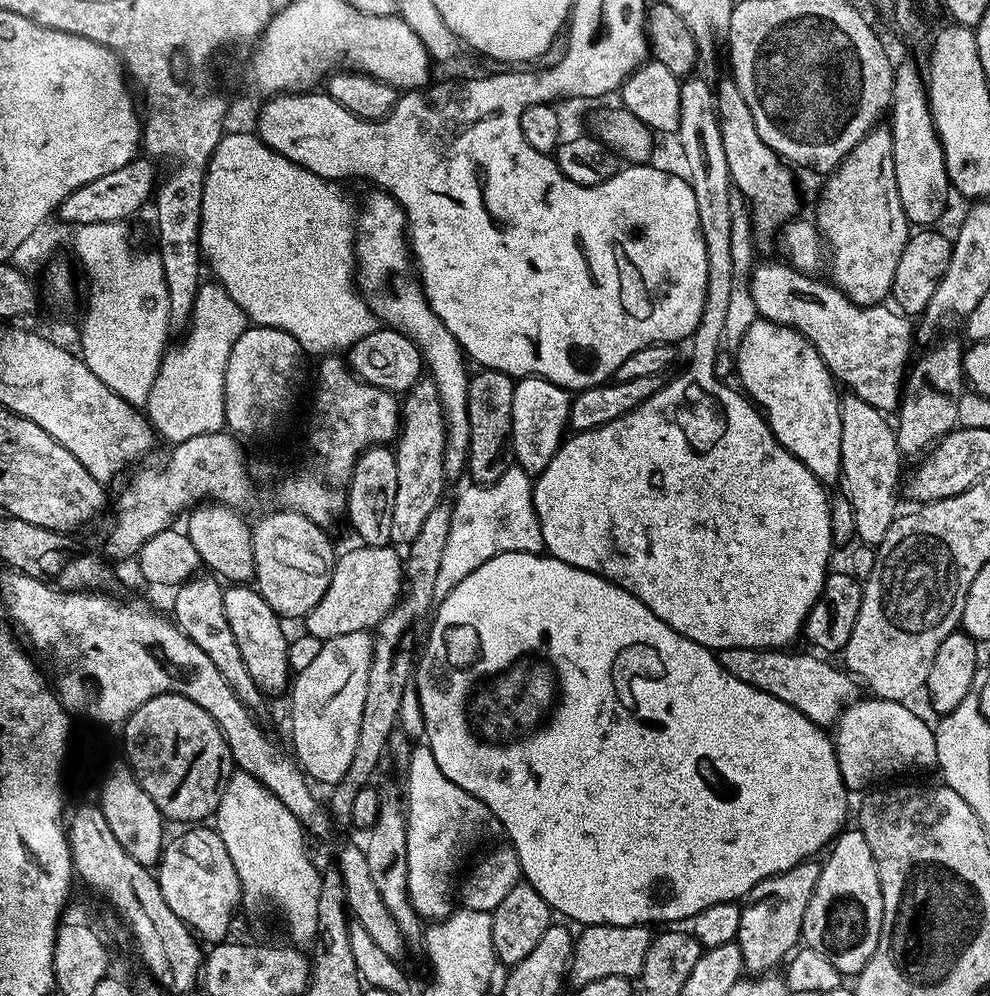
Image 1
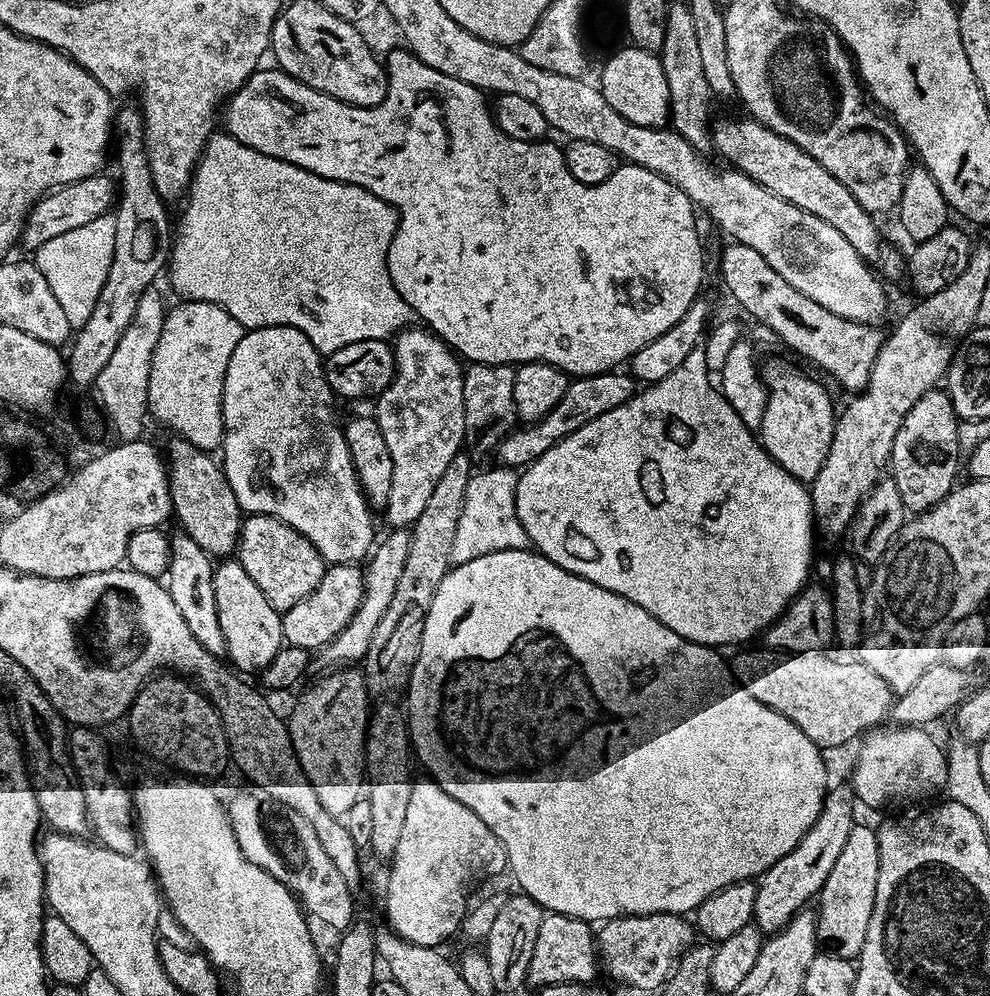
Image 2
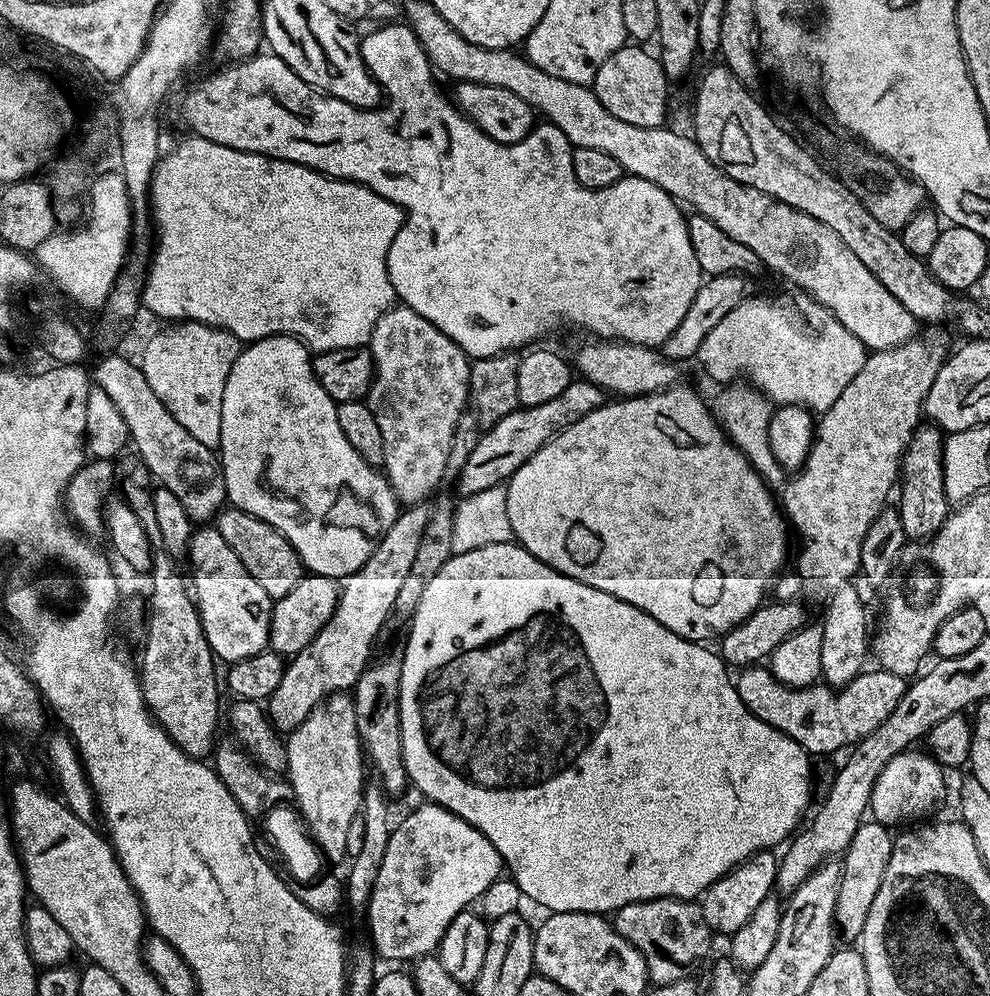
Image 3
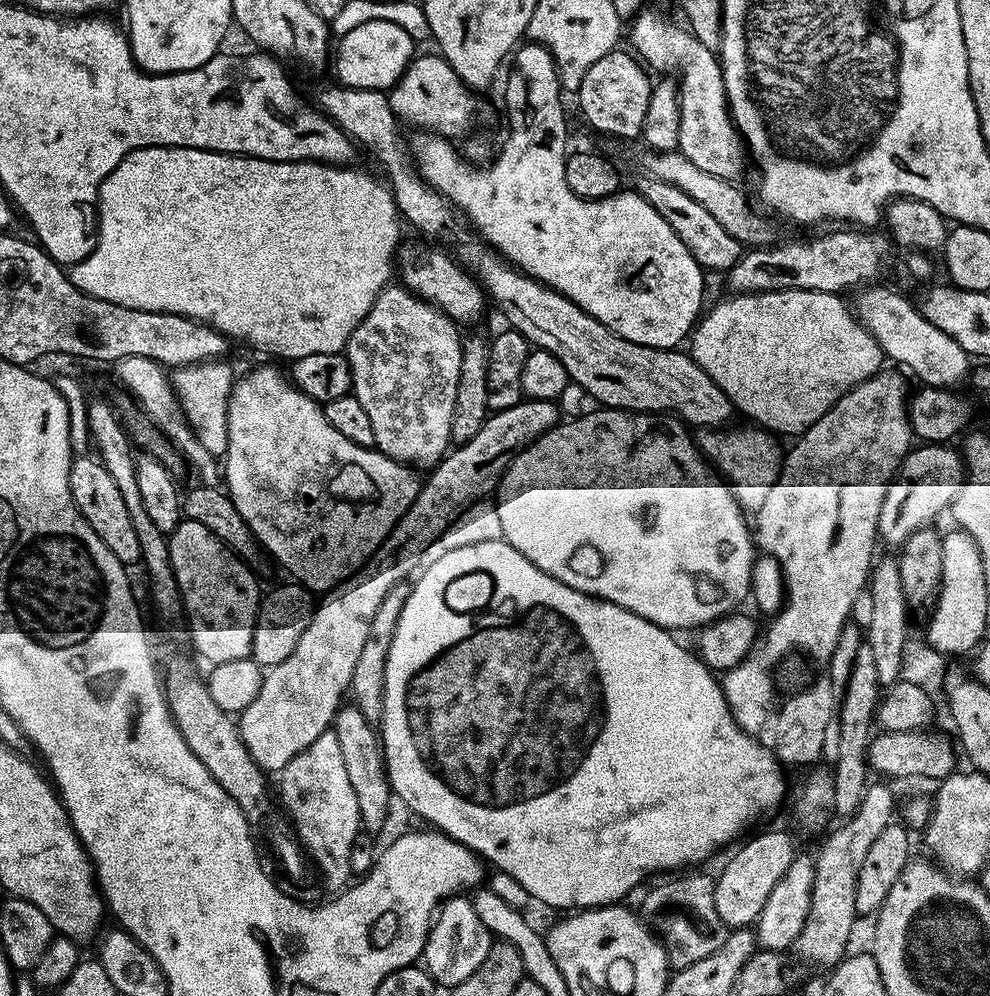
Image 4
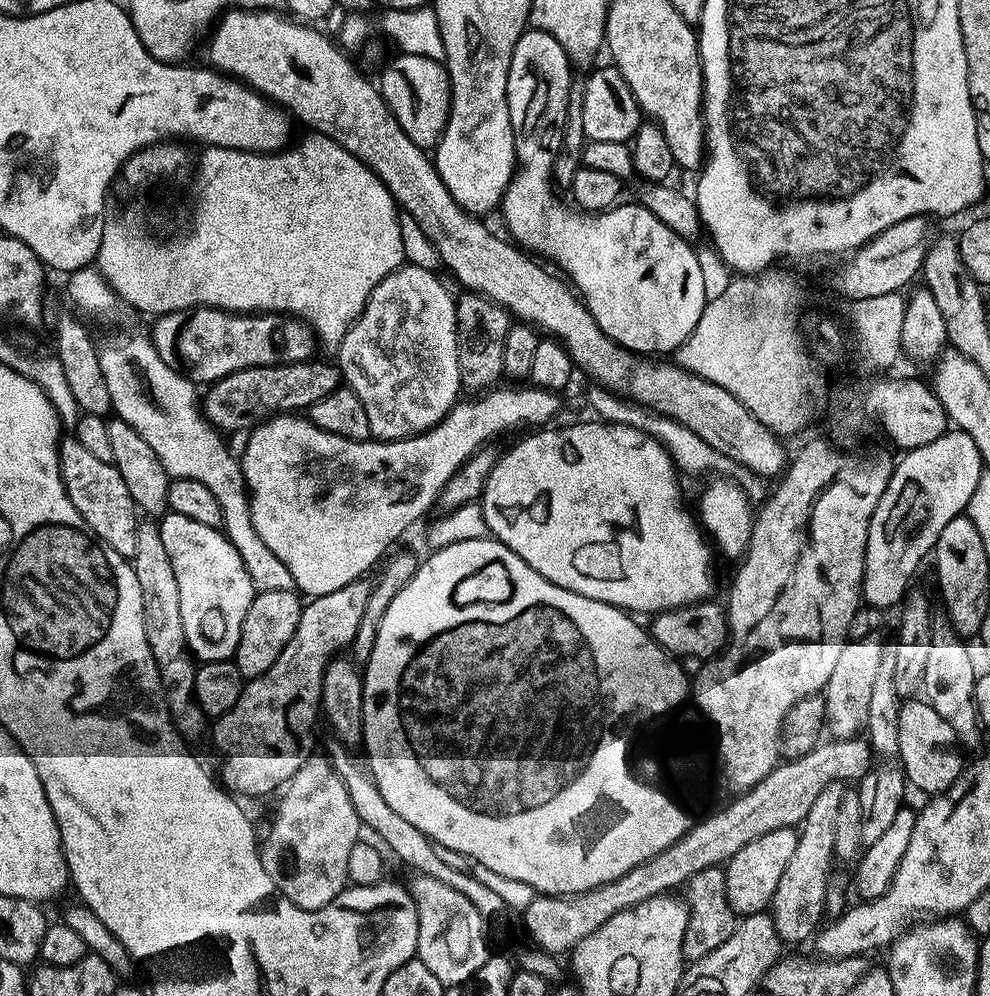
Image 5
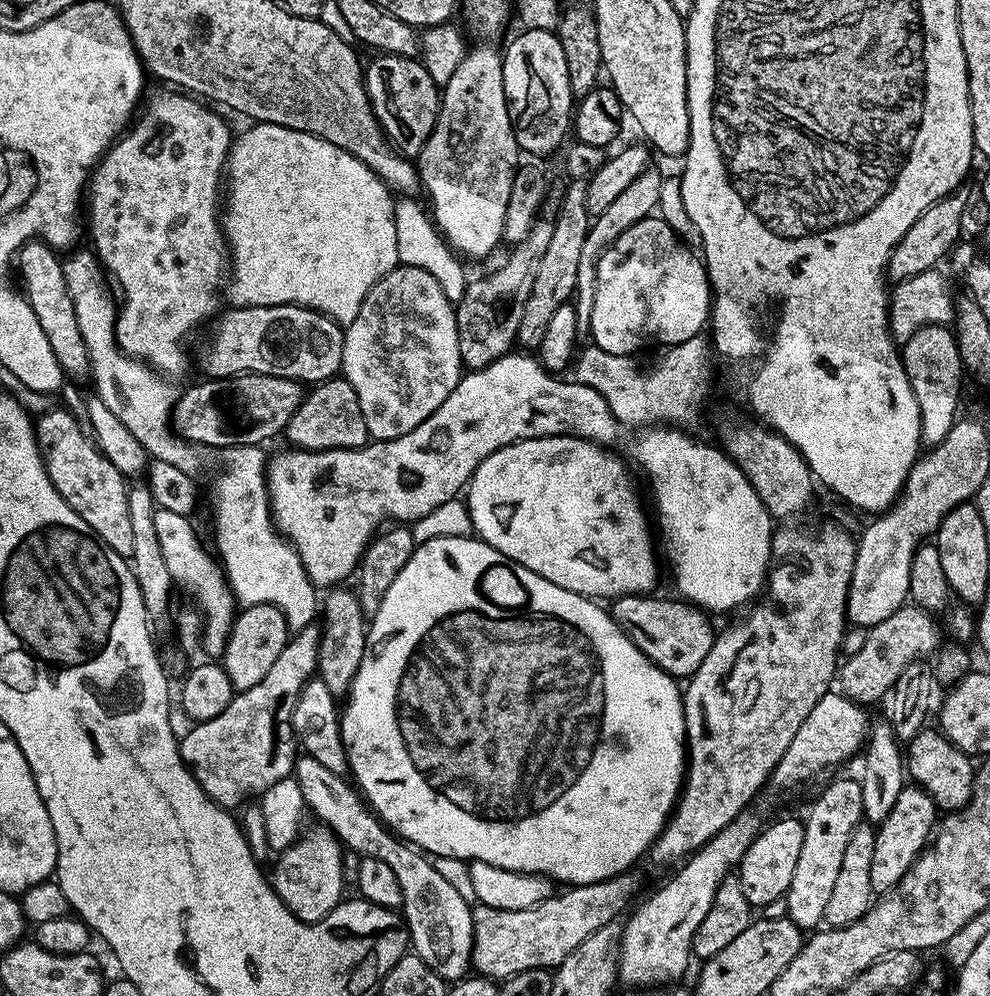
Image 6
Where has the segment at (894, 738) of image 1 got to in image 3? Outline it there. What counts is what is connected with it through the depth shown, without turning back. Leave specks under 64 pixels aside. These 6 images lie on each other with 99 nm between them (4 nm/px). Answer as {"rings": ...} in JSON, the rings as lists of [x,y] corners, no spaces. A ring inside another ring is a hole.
{"rings":[[[909,750],[899,752],[878,774],[878,782],[874,782],[870,816],[875,823],[885,826],[904,824],[915,816],[928,818],[932,811],[944,800],[948,792],[948,784],[944,781],[945,769],[937,763],[927,751]]]}

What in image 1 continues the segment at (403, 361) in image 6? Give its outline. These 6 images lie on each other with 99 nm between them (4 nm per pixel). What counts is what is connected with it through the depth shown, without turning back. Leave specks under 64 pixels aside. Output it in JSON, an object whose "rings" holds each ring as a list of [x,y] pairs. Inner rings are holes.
{"rings":[[[421,378],[402,400],[402,427],[398,439],[394,444],[396,461],[398,462],[398,495],[394,498],[394,519],[390,525],[390,538],[396,546],[407,546],[414,538],[418,538],[418,530],[426,523],[430,510],[434,510],[442,502],[440,496],[446,487],[444,478],[444,447],[446,434],[444,433],[444,411],[440,405],[440,398],[436,384],[430,378]]]}

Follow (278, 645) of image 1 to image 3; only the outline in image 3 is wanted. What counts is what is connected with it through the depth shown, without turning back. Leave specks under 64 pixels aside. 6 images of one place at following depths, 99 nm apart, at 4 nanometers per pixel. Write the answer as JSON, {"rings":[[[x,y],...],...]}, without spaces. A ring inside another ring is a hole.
{"rings":[[[200,526],[193,531],[191,541],[188,545],[186,560],[192,563],[192,582],[190,578],[190,592],[196,601],[196,613],[200,616],[200,625],[204,631],[206,642],[210,646],[213,657],[225,665],[237,664],[251,656],[268,648],[268,635],[270,634],[270,618],[272,617],[272,597],[250,578],[246,566],[238,562],[238,554],[226,546],[226,538],[218,534],[214,526]]]}

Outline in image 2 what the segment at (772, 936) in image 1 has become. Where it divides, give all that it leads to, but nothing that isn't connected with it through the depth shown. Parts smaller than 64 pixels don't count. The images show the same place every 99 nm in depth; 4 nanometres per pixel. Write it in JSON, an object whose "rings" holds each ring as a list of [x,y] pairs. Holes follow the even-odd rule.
{"rings":[[[847,783],[829,787],[828,797],[820,816],[806,830],[802,842],[786,858],[778,858],[770,870],[759,877],[756,884],[756,897],[754,898],[753,921],[761,933],[775,934],[780,932],[794,918],[794,914],[805,907],[808,899],[819,897],[820,887],[830,878],[830,870],[834,870],[834,862],[838,862],[838,854],[846,847],[846,838],[850,838],[850,830],[854,823],[852,817],[852,804],[854,797],[851,787]]]}

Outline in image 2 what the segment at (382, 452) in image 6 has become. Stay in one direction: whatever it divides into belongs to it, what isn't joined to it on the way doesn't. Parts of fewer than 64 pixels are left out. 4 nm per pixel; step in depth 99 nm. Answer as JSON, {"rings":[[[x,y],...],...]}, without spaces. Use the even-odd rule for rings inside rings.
{"rings":[[[266,326],[245,331],[244,337],[230,355],[229,365],[226,366],[223,392],[224,440],[222,445],[222,453],[224,452],[222,467],[224,477],[230,482],[230,490],[234,490],[234,498],[238,498],[241,513],[273,516],[275,520],[286,522],[316,547],[318,554],[328,566],[356,564],[360,559],[363,561],[373,551],[374,541],[377,539],[376,532],[372,529],[374,512],[368,507],[368,500],[360,488],[350,458],[350,450],[346,446],[343,427],[339,423],[335,424],[336,412],[332,409],[332,400],[334,401],[334,393],[324,377],[322,353],[316,349],[314,342],[310,342],[310,338],[306,338],[306,334],[302,334],[302,330],[294,326]]]}

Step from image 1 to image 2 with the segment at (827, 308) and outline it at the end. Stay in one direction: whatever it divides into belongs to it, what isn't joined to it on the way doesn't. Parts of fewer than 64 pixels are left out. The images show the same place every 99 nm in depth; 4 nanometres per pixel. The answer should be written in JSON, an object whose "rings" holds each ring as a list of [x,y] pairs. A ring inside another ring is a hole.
{"rings":[[[726,243],[720,252],[720,272],[724,275],[724,284],[728,292],[761,324],[769,328],[786,347],[797,352],[804,360],[809,360],[816,368],[821,368],[836,384],[841,384],[848,394],[859,394],[868,384],[870,370],[874,366],[874,358],[878,358],[878,350],[884,344],[885,333],[874,324],[863,324],[846,318],[838,318],[838,314],[830,314],[830,310],[822,310],[822,306],[811,298],[806,298],[801,291],[794,289],[762,258],[758,251],[750,246]]]}

